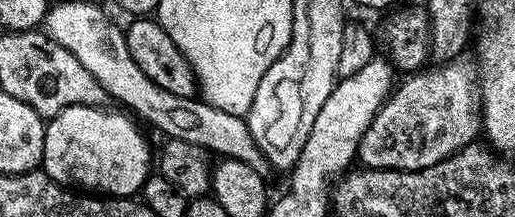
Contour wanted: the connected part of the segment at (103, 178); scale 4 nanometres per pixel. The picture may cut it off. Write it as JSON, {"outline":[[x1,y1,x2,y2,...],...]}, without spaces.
{"outline":[[74,105,62,109,53,119,47,120,44,128,44,161,42,170,55,181,68,189,79,189,84,193,103,193,108,197,132,197,143,188,149,174,148,162,154,155,144,151,148,143,136,135,137,120,123,110,107,111,107,106,87,107]]}

